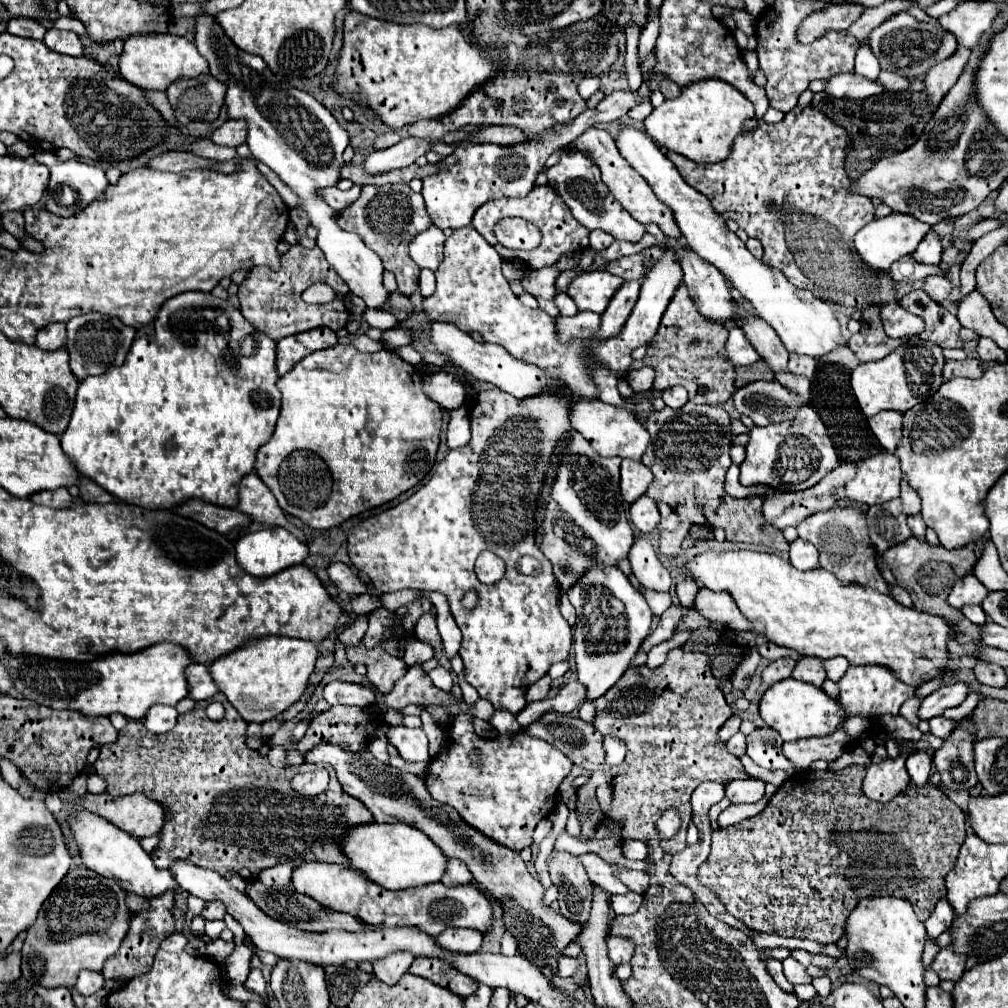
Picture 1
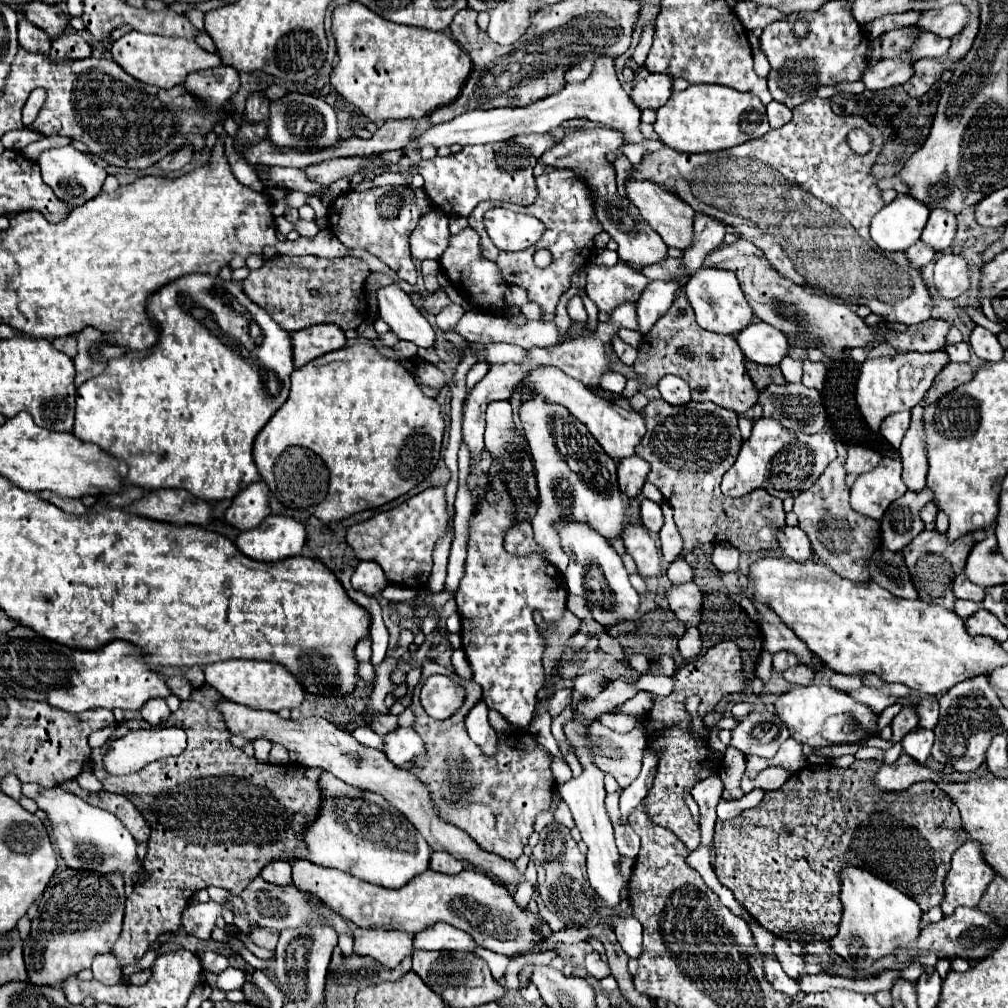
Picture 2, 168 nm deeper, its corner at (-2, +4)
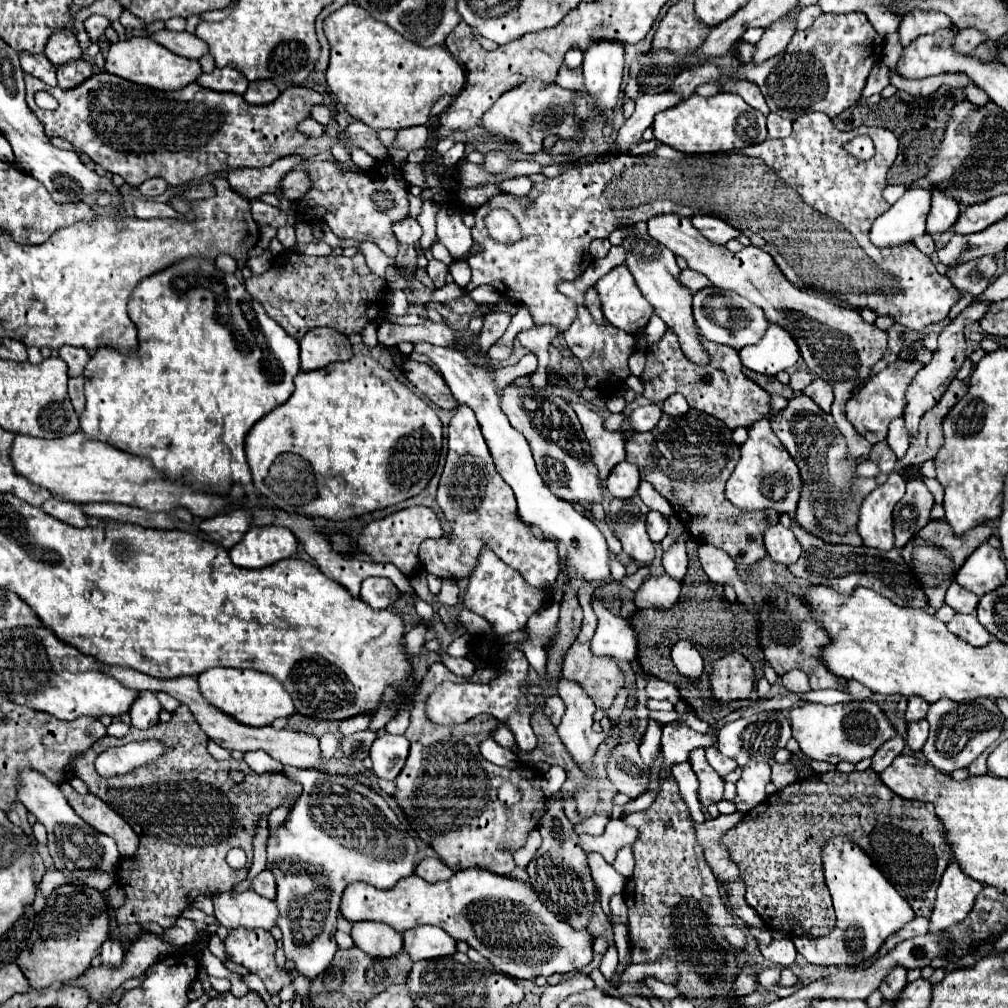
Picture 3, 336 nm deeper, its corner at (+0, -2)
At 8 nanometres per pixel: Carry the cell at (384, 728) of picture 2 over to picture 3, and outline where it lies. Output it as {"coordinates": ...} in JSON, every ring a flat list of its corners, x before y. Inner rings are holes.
{"coordinates":[[358,731,358,733,352,733,348,737,342,737,340,739,340,753,346,761,362,761,366,759,366,755,370,753,370,745,374,743,376,739,376,733,374,731]]}

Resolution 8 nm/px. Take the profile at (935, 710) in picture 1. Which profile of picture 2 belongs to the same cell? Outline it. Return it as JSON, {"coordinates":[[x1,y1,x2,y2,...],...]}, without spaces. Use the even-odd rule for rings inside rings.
{"coordinates":[[898,699,898,703,902,705,900,713,894,717,892,721,892,741,902,741,902,737,906,733,910,733,912,729,918,727,918,713,916,713,916,705,910,703,910,699]]}

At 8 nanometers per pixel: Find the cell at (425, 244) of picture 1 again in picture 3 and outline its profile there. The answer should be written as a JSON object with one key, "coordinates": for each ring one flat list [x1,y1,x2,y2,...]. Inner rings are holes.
{"coordinates":[[406,217,406,219,402,219,402,221,396,221,396,223,392,225,392,231,394,231,396,239,398,239,400,243,404,243,404,245,414,245,414,247,418,247,418,241,420,241,420,237,422,237,422,227,420,227,418,221,412,219,412,217]]}

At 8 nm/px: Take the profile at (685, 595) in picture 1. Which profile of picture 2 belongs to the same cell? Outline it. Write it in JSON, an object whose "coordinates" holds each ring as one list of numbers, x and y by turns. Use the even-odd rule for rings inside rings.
{"coordinates":[[676,559,676,561,672,561,670,567,668,567,668,571,666,571,666,575,668,575,668,579,670,579,672,583,676,583,676,585,694,581,692,567,690,567,684,559]]}

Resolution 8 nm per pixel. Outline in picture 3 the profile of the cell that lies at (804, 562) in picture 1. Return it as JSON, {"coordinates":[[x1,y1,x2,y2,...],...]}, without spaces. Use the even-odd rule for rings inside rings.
{"coordinates":[[780,523,774,527,768,527,764,531,764,545,766,545,768,555,776,563,782,563,782,565,794,563,802,553,802,547,800,547,796,535,792,533,792,529,782,527]]}

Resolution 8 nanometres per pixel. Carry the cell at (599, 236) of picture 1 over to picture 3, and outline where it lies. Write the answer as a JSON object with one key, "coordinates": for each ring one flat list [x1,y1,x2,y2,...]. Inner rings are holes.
{"coordinates":[[594,239,594,241,590,243,590,253,592,253,592,257,602,259,602,257,608,255,610,247,612,247,612,245,610,245,608,239]]}

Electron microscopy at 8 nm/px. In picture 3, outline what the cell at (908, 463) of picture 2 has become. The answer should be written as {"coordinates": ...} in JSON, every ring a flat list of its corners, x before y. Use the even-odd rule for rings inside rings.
{"coordinates":[[972,303,970,307,966,307,958,317,956,321,952,321,948,327,944,327,944,331,938,335,938,349,934,351,932,355,932,361,928,365,924,365,918,375,912,379,908,391,906,391,906,407,904,407,904,419,908,423,908,429,910,429,910,435,914,437,916,431,918,431,918,423,922,419,922,415,932,409,940,397,944,395,946,387,952,383,952,379,956,377,958,369,962,367,962,363,966,359,966,339,964,337,964,328,974,322,978,322,988,310,990,303]]}

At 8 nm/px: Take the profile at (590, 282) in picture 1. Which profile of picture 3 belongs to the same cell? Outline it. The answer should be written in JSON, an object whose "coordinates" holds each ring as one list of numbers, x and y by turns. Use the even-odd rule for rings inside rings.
{"coordinates":[[626,265,614,267,594,287,602,299,602,313,614,327,632,335,644,331,654,311]]}

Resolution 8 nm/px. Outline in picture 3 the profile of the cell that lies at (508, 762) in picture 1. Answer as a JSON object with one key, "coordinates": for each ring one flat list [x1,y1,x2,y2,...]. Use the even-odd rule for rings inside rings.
{"coordinates":[[428,673,420,683,420,691,414,697,414,707,410,711,410,725,406,729,406,737,410,741,410,755,406,759,404,769,400,771,400,775,396,777,396,791,394,791,394,799,400,805,400,809,404,811,410,827,418,833,418,837,430,845,440,859,450,867,450,869,468,869,468,867,484,867,490,871,496,871,500,875,510,875,510,871,516,867,514,863,514,851,520,849,526,843,526,837,532,829,538,827,544,811,546,811,546,799,544,793,540,789,541,775,533,767,528,766,526,777,522,769,506,769,506,767,498,767,490,761,486,761,480,753,480,743,491,737,492,732,480,732,480,721,494,721,495,730,500,724,492,715,476,715,472,719,468,719,462,725,436,725,428,719,426,715,426,697,430,695,430,687,428,687],[502,783,514,783,524,791,524,803,516,803,512,807,504,807,498,797,496,797,496,789],[498,843,506,843,510,847,510,851,498,851]]}

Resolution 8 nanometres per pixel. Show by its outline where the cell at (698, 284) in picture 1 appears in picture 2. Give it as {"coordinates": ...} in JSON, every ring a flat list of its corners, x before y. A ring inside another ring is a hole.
{"coordinates":[[700,267,690,281,686,283,686,297,696,313,696,321,702,329,712,331,712,333,724,333,724,335,734,335,746,325,752,323,754,311,750,309,744,293,740,291,738,279,734,277,732,271,726,269,714,269,714,267]]}

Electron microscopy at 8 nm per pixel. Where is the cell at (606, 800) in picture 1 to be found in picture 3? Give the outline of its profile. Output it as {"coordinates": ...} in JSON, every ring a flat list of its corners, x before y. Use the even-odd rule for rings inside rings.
{"coordinates":[[624,847,620,849,616,861,614,861,614,869,618,873,622,873,626,879,632,877,632,871,634,871,634,855,632,855,632,847]]}

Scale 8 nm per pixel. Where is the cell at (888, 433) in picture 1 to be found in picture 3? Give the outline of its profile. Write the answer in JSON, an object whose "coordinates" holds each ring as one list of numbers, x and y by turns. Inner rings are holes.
{"coordinates":[[898,417,890,423,890,431,888,431,888,445,892,447,892,451,896,453,898,459,904,457,904,453,908,451,908,445,910,445,910,435,908,435,908,429,904,425,904,419]]}

